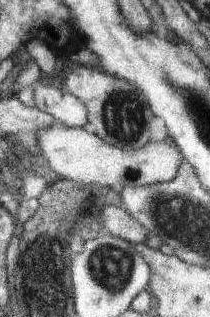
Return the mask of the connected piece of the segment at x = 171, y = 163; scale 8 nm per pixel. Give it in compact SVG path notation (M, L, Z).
M61 123L41 128L37 131L37 147L42 163L59 179L69 180L76 185L98 185L102 188L111 188L115 183L134 188L135 186L148 186L157 182L168 182L175 179L180 169L183 156L170 137L163 142L148 143L144 148L132 152L105 143L98 135L88 133L84 128L70 128Z

